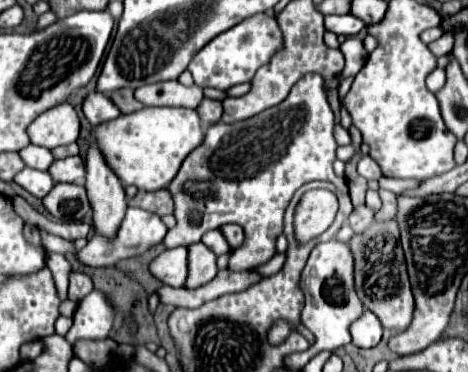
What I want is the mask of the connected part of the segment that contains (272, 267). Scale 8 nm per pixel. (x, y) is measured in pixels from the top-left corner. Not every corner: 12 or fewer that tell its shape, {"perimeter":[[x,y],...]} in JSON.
{"perimeter":[[277,253],[268,263],[253,269],[262,276],[280,271],[285,253]]}

